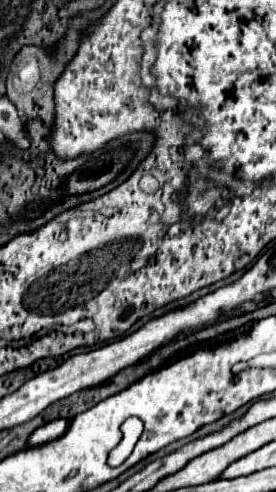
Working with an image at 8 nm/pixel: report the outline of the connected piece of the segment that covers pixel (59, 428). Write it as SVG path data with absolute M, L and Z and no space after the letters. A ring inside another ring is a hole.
M56 419L52 423L46 423L44 427L36 429L30 439L28 439L28 447L36 447L36 445L42 445L42 443L48 443L48 441L54 441L58 437L62 437L68 429L68 419Z

